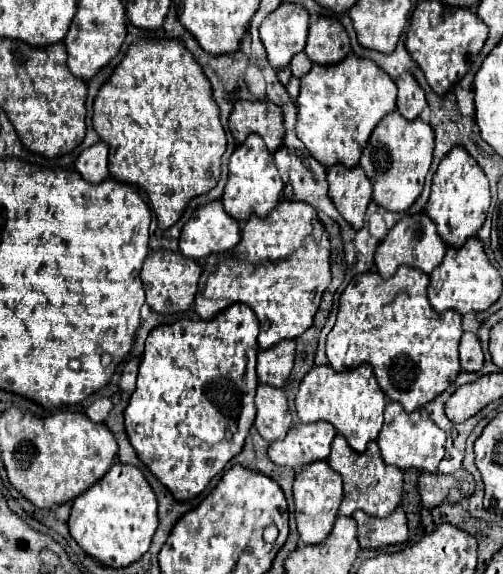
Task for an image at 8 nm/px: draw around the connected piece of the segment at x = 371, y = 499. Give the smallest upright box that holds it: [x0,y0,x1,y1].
[328,435,402,517]

